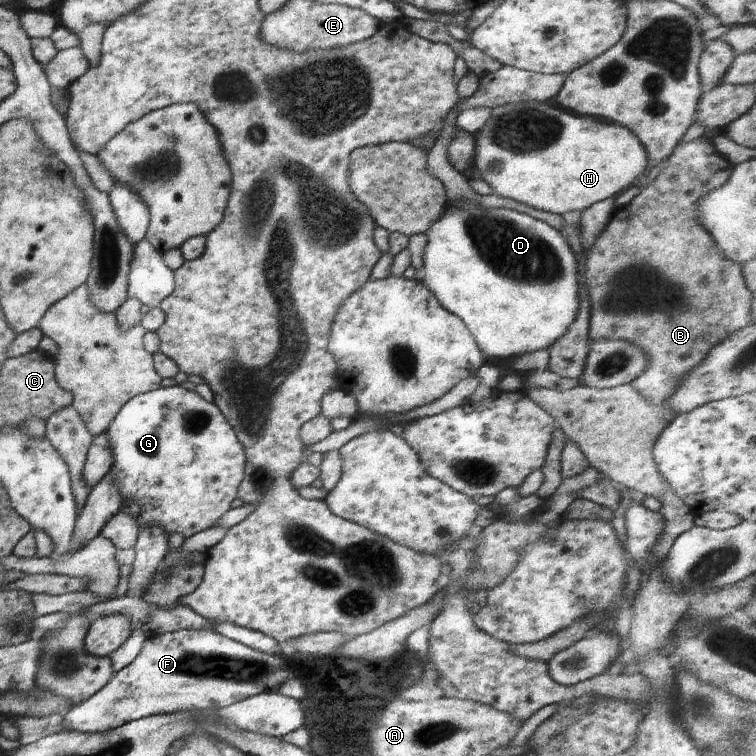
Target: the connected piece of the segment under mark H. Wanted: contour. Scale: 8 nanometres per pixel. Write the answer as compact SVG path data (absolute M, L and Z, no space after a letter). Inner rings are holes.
M520 101L493 108L474 141L474 166L482 172L483 180L493 188L494 194L560 215L570 210L583 211L594 203L617 197L644 179L651 166L645 146L630 129L608 120L573 113L553 101Z

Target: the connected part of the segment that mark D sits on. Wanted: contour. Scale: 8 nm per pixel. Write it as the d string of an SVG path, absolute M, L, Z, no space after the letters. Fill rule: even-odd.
M463 199L456 205L446 204L443 214L424 234L427 236L428 244L424 253L424 276L422 282L432 291L432 294L436 296L439 303L448 312L455 314L468 327L479 346L482 363L500 364L509 362L521 354L532 354L532 352L538 352L538 350L544 350L544 348L549 349L575 322L581 307L579 268L571 246L556 228L526 213L505 208L483 209L476 206L475 203L469 203Z

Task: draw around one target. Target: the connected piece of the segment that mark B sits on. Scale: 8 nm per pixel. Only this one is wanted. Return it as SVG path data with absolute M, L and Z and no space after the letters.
M699 137L686 144L678 144L671 154L670 161L665 165L660 174L648 185L648 187L638 194L630 203L622 208L618 208L613 213L610 222L605 229L593 240L587 248L585 256L585 269L583 270L583 280L586 286L586 293L589 295L590 307L590 326L589 337L592 341L596 339L622 339L638 345L641 351L649 356L649 367L637 379L630 384L652 405L657 406L664 402L678 388L677 384L681 378L690 370L699 365L711 348L719 342L727 339L739 328L749 325L751 318L752 292L745 285L742 272L743 264L726 258L714 242L712 235L701 224L697 217L697 203L713 190L717 190L730 178L733 170L732 164L724 158L708 138Z

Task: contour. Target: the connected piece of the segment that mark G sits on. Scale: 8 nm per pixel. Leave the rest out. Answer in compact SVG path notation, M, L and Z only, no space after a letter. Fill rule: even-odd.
M180 385L161 388L139 394L123 404L116 414L115 419L109 424L106 434L114 455L112 473L113 477L121 484L123 490L123 501L121 502L120 512L129 514L137 522L138 531L140 529L151 529L152 525L159 526L168 536L179 532L188 538L197 532L211 528L217 523L229 510L230 503L238 496L239 486L243 481L245 473L246 457L243 446L238 440L235 430L228 424L227 418L218 410L214 403L207 402L196 391L188 391Z

